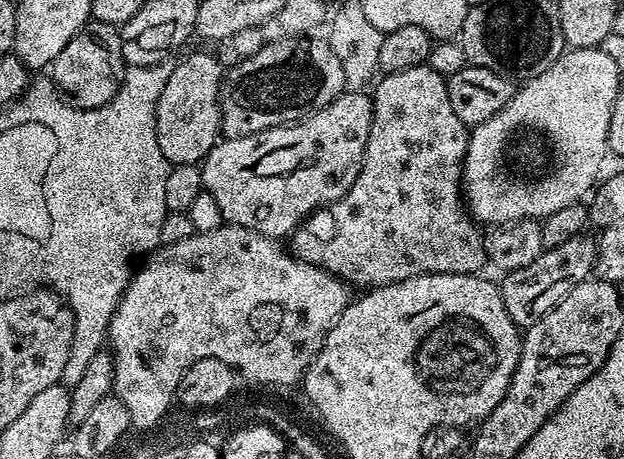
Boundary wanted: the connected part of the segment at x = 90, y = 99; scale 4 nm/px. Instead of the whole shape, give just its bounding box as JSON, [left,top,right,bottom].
[51,22,126,108]

